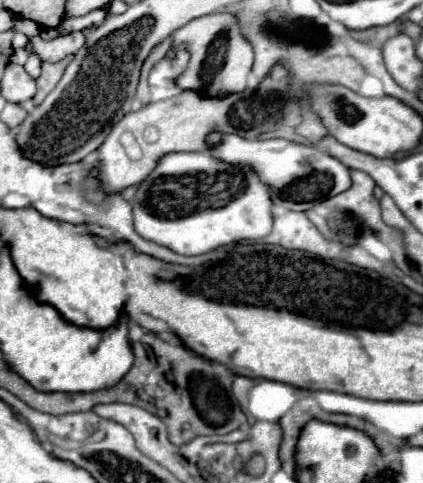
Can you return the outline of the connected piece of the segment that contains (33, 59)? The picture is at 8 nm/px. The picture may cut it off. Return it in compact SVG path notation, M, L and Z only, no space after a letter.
M30 51L30 57L28 57L26 65L24 65L30 77L34 77L34 79L36 79L36 77L40 75L40 63L42 63L42 61L40 61L40 57L38 57L34 51Z

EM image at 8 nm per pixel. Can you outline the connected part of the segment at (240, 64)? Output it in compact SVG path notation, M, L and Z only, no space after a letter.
M212 13L192 19L172 35L172 45L184 45L190 53L188 67L176 77L176 85L184 91L196 91L200 97L228 97L246 89L246 79L252 69L252 47L242 37L238 21L230 13Z

